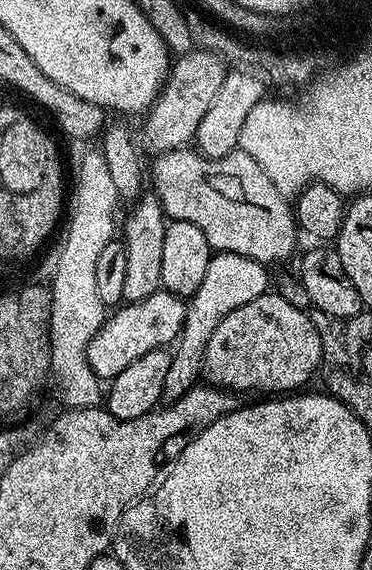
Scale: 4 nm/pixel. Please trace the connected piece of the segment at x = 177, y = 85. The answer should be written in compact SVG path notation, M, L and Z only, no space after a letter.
M194 49L178 59L181 60L178 63L176 60L167 80L167 90L144 116L145 139L161 151L176 151L178 147L192 144L196 140L199 123L213 108L213 102L219 97L227 74L225 60L214 51Z

